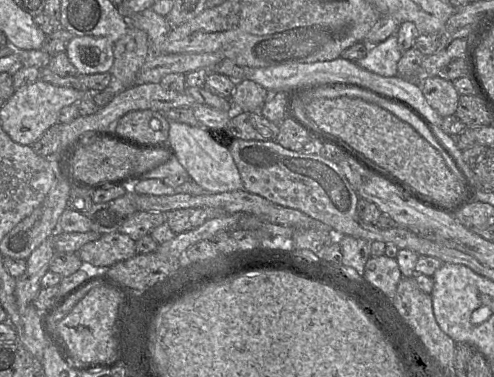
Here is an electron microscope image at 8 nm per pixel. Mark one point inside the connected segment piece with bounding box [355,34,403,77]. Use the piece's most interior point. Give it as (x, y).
(382, 58)

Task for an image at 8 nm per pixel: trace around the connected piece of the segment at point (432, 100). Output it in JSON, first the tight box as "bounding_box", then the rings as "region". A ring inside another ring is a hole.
{"bounding_box":[420,76,460,118],"region":[[[433,76],[420,86],[428,103],[443,118],[455,115],[460,95],[452,81]]]}

